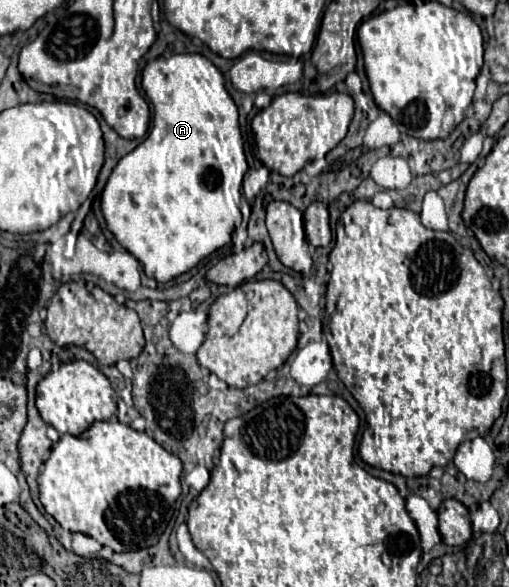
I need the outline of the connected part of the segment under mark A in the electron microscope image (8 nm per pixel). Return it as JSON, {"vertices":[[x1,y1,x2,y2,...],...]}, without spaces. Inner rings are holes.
{"vertices":[[173,54,169,58,155,58,143,68,141,86,143,86,145,96,149,96,149,100,153,104,153,128,151,128,149,136,133,152,123,156,117,162,117,166,113,168,109,180,107,180,107,186,103,188,103,194,101,194,101,210,103,210,103,216,105,216,107,228,113,232,117,242,143,264,143,272,149,278,155,278,157,282,169,282,171,278,177,278,177,276,189,272,197,262,201,262,205,256,219,250,221,246,225,246,231,240,231,234,237,226,237,220,241,220,241,212,237,202,235,202,235,196,239,196,239,192,241,192,248,164,245,154,243,154,243,139,241,132,239,132,237,106,231,100,229,92,225,90,223,74,205,56,201,56,201,54]]}

